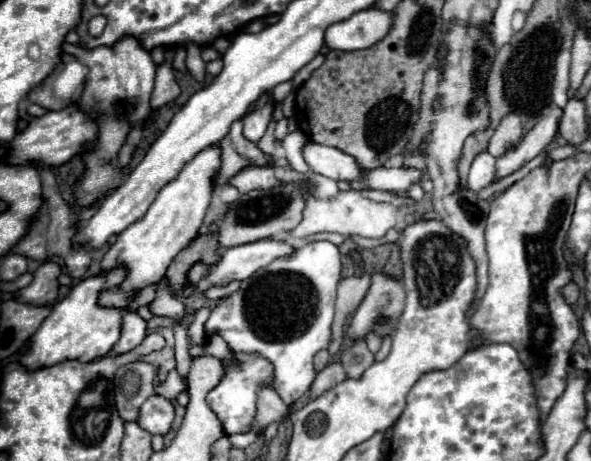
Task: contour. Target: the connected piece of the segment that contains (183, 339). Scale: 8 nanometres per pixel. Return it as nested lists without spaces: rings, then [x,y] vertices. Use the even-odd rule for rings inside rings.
[[[176,323],[173,330],[175,337],[176,369],[186,379],[193,360],[188,353],[187,329],[181,323]]]

